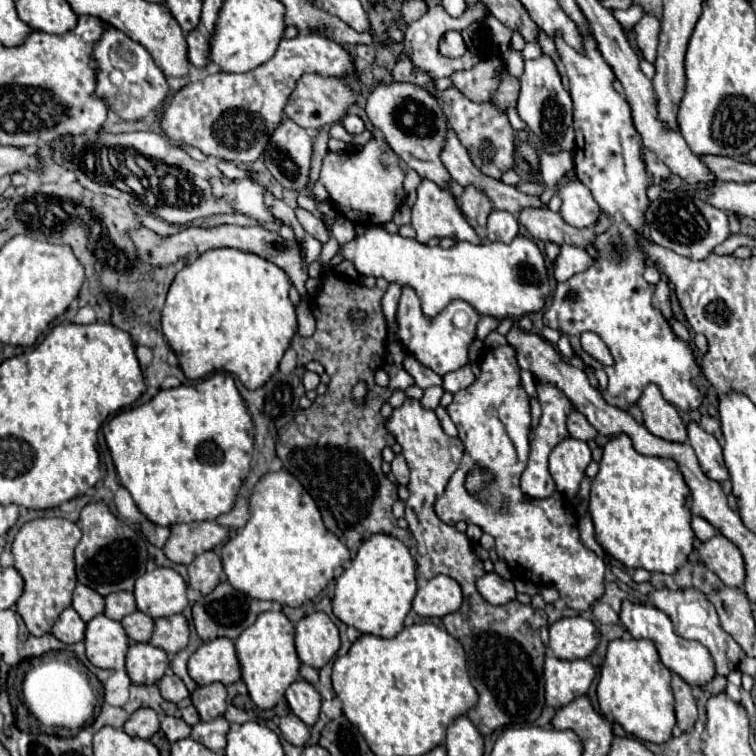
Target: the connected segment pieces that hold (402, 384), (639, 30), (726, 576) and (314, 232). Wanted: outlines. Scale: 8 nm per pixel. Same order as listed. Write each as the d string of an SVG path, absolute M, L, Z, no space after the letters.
M400 370L396 376L390 378L388 388L390 388L390 390L406 390L406 388L412 386L412 384L414 384L414 378L412 378L406 370Z
M644 14L642 20L634 26L636 34L636 46L642 52L642 56L648 62L654 62L656 58L656 46L658 46L658 32L660 32L660 20L652 14Z
M722 534L706 540L700 546L700 556L708 570L712 570L726 586L730 588L744 588L746 568L744 558L736 544L732 544Z
M296 208L296 216L298 216L302 228L304 228L310 236L314 236L318 242L326 244L326 242L330 240L330 232L328 232L328 228L324 226L322 220L318 220L316 216L312 216L310 212L306 212L306 210L302 210L302 208Z

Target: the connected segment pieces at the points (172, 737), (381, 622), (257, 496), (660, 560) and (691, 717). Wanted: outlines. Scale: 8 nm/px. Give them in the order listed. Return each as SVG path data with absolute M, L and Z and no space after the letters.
M166 716L166 718L162 718L160 728L162 728L162 732L166 734L166 738L168 738L170 742L188 738L188 736L190 736L190 730L192 730L182 718L174 718L174 716Z
M376 534L362 542L356 558L342 572L342 576L336 578L332 608L338 620L362 634L394 638L404 626L404 618L410 612L414 594L416 564L410 550L394 536Z
M278 470L258 480L250 496L250 520L222 546L220 558L224 574L236 590L248 594L254 600L274 600L282 606L298 608L304 602L316 598L326 588L326 584L334 578L334 570L350 560L350 552L336 536L324 528L320 510L304 492L304 488L300 488L300 482L292 474Z
M616 434L604 446L604 454L600 460L600 470L592 480L590 492L590 516L596 528L596 540L604 546L604 550L620 560L628 568L644 568L648 572L664 572L674 574L688 558L694 548L694 530L690 526L690 488L680 474L680 468L670 458L658 456L642 456L634 450L632 440L626 434Z
M672 674L672 692L676 698L676 720L678 720L678 728L682 732L690 732L694 728L694 722L698 718L696 712L696 700L692 696L692 688L678 676Z

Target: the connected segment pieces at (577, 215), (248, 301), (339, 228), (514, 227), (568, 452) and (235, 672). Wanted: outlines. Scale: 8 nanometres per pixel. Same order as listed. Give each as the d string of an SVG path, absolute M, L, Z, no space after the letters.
M568 182L558 188L558 196L562 198L560 214L562 218L576 226L592 226L600 216L600 206L592 198L592 192L582 182Z
M216 248L186 264L174 278L162 310L162 332L174 350L186 378L198 380L210 372L226 370L240 378L248 390L262 388L278 370L278 364L296 334L294 304L288 298L288 276L276 264L234 248Z
M344 222L344 224L332 224L330 226L332 230L332 236L338 240L338 246L346 246L348 242L352 242L356 238L354 234L354 224L352 222Z
M494 210L488 216L488 226L486 226L486 238L490 242L504 242L510 244L518 236L518 218L510 212Z
M564 438L552 452L550 452L550 474L556 482L556 488L566 496L574 498L584 478L586 466L592 462L592 452L584 440L578 438Z
M216 638L204 642L188 662L190 678L198 686L222 682L224 686L240 680L240 664L234 652L234 642L228 638Z

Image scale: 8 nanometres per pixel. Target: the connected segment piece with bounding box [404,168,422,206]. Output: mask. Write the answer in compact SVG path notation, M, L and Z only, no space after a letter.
M412 168L406 172L404 192L406 192L406 204L408 204L408 206L412 206L412 204L414 204L414 200L416 200L416 188L418 188L420 180L422 180L422 178L420 178Z

